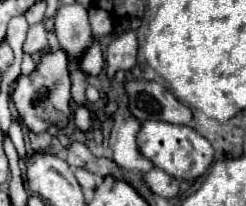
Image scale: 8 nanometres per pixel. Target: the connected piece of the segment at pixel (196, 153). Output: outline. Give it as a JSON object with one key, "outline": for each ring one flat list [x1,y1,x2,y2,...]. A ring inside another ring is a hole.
{"outline":[[143,121,141,129,137,133,137,145,139,151,159,169,163,169,167,175,171,175,177,181,183,179,197,179,205,175,205,171,213,163,213,147,211,143,199,135,195,129,187,125,173,125,165,121]]}

